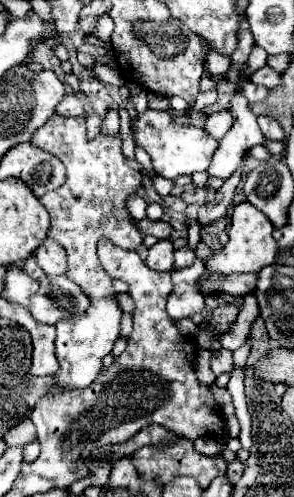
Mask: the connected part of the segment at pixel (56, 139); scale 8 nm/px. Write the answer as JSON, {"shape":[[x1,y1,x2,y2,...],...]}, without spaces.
{"shape":[[53,116,31,136,31,144,57,156,67,168,67,182,55,192,47,192,39,198,51,216,49,236,57,240,67,256,69,268,67,278,87,292,91,304,83,316,59,320,57,328,57,360,61,370,55,374,55,382,71,388,85,388,95,380,103,368,103,358,113,350,115,340,121,334,123,310,115,300,113,280,107,276,105,268,99,264,97,240,111,238,121,248,139,248,143,244,143,234,139,232,135,220,127,210,127,200,135,194,141,184,141,172,133,170,121,152,121,134,97,134,93,140,87,138,85,118,63,118]]}

